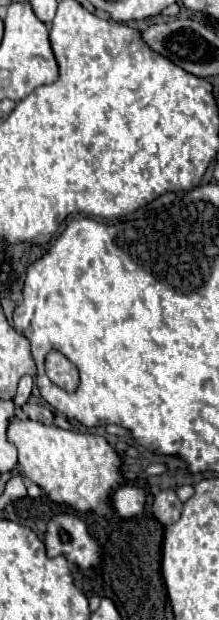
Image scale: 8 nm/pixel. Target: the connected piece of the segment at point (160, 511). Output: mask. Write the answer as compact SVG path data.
M172 489L160 491L160 493L154 497L152 513L154 513L154 517L156 517L162 525L172 525L172 523L178 521L178 517L182 515L182 501L178 499L178 495L176 495Z

